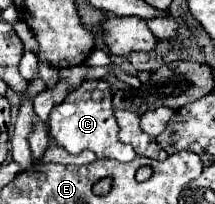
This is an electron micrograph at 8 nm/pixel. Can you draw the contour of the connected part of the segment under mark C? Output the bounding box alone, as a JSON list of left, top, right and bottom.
[49,81,135,161]

